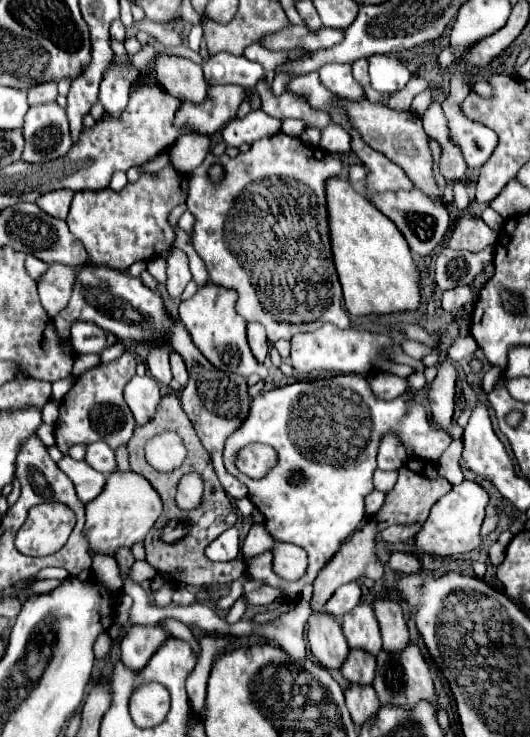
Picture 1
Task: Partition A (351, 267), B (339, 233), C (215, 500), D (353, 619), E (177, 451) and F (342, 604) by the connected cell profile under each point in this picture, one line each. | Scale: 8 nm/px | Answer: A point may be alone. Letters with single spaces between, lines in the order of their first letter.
A B
C
D
E
F

